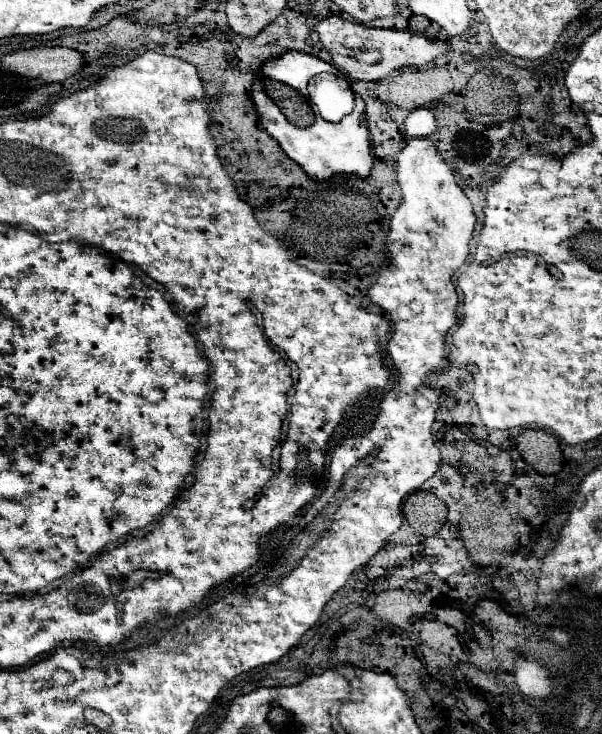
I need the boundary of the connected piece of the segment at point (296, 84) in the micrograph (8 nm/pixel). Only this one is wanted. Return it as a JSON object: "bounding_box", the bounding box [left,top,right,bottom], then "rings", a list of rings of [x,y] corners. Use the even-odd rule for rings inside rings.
{"bounding_box":[263,51,339,93],"rings":[[[285,51],[263,63],[263,77],[275,77],[275,81],[283,81],[283,85],[291,85],[291,89],[299,89],[299,93],[307,93],[307,83],[317,73],[339,73],[327,61],[303,53],[303,51]]]}

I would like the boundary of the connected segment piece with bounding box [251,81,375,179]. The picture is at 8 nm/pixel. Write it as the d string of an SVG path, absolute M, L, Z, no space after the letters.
M255 81L251 87L251 99L255 103L259 121L265 127L265 131L281 145L281 149L295 163L299 163L307 171L307 175L315 179L329 179L335 173L359 175L363 179L369 175L375 155L367 133L365 103L357 103L357 107L349 115L345 115L339 123L329 123L321 115L315 115L315 125L307 125L307 129L299 129L299 125L291 125L291 121L287 121L287 117L279 113L279 105L275 105L275 101L271 101L267 93L263 93L263 85L259 85L259 81Z

